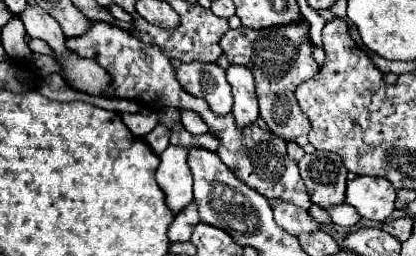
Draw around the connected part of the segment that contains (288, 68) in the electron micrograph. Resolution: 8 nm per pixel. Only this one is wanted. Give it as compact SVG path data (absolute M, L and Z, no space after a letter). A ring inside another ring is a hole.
M303 21L303 25L287 25L261 31L253 31L247 27L229 29L221 37L219 45L225 51L229 63L245 65L247 69L251 69L257 87L259 117L267 123L267 127L285 141L295 141L295 137L307 135L309 119L305 117L295 99L295 89L303 81L315 77L315 73L319 71L319 65L311 55L309 23Z

